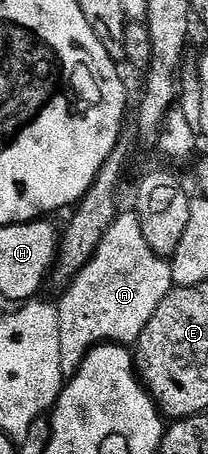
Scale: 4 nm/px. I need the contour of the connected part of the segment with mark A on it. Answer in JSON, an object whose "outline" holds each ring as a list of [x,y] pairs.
{"outline":[[[135,211],[119,213],[109,230],[104,234],[89,264],[73,279],[62,300],[57,303],[60,312],[61,368],[65,377],[73,377],[83,360],[97,345],[119,344],[130,346],[139,338],[156,308],[174,288],[172,265],[161,255],[157,255],[146,240]]]}

